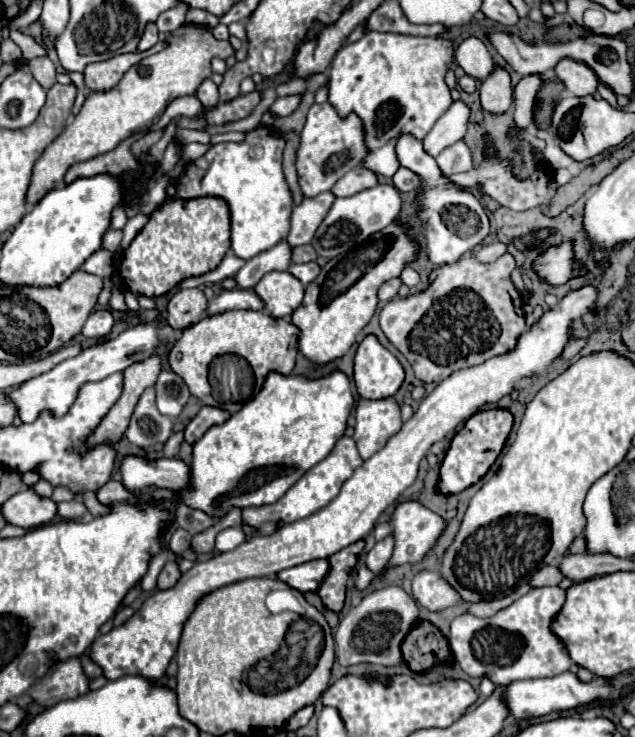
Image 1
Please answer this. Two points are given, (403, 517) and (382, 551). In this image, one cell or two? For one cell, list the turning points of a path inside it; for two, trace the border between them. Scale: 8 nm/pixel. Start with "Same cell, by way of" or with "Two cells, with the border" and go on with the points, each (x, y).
Two cells, with the border (387, 567), (387, 564), (390, 562), (393, 553), (394, 540), (392, 534)

